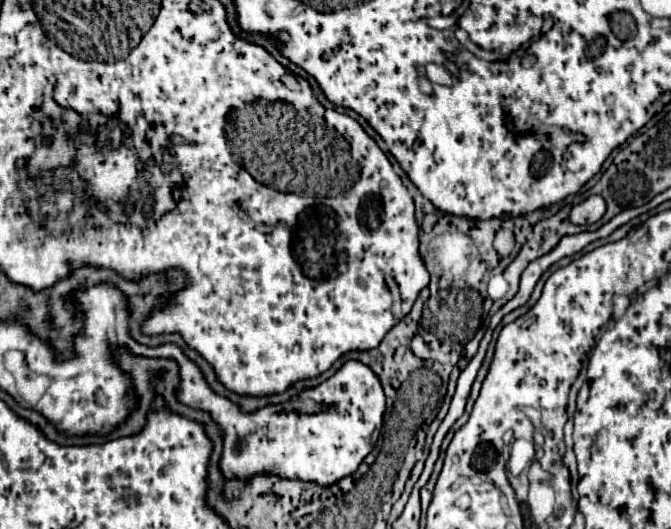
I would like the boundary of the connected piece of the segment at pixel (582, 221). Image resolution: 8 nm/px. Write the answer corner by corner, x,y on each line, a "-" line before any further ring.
591,195
571,209
569,219
575,225
591,225
591,223
599,221
603,217
603,213
605,213
603,197
601,195

